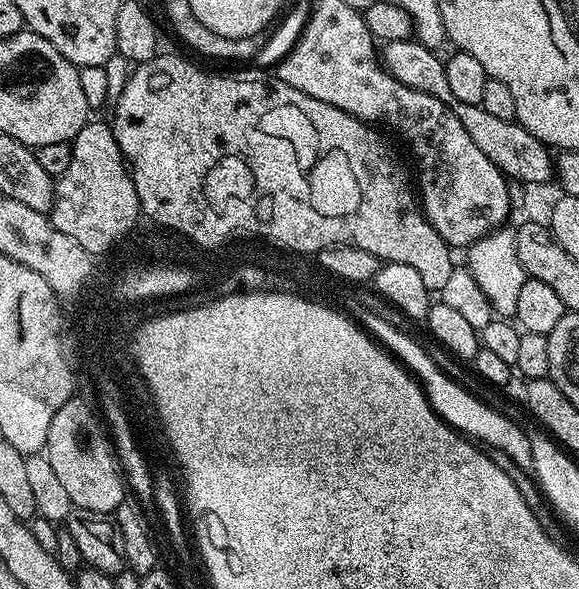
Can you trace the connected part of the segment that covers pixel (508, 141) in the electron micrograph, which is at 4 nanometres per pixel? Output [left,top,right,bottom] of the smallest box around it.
[381,37,553,185]

